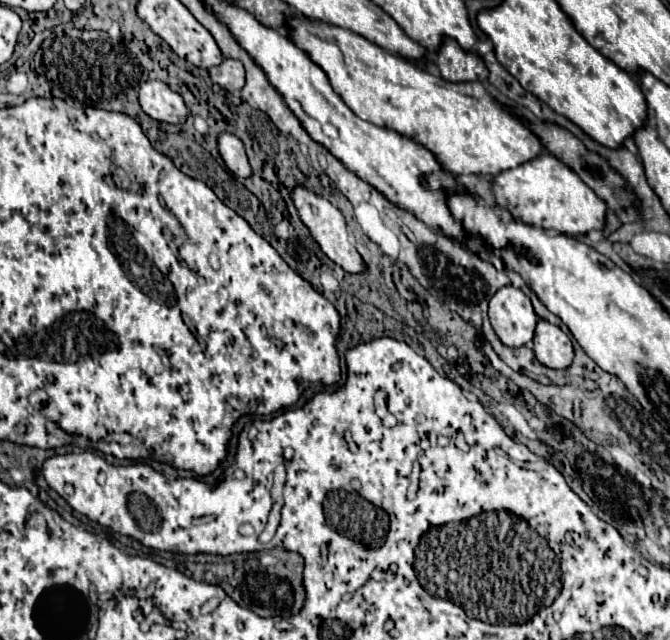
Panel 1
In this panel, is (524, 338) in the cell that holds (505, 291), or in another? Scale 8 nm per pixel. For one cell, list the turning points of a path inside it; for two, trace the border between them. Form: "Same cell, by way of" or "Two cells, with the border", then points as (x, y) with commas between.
Same cell, by way of (513, 295), (523, 335)

